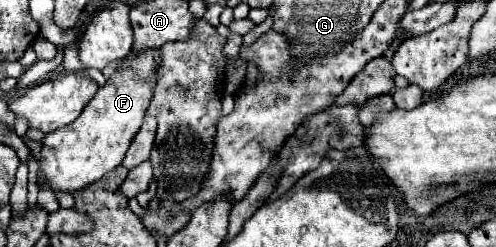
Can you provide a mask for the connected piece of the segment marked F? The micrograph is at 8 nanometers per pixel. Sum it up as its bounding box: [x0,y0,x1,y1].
[38,49,160,191]

